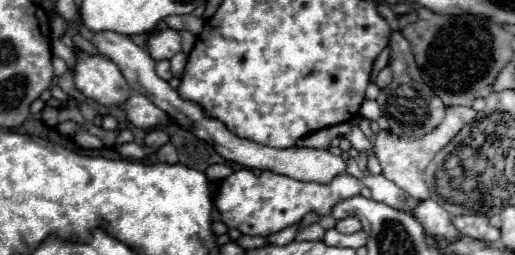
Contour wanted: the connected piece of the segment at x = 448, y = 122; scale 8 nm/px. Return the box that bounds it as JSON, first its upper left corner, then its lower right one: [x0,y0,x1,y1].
[375,106,475,200]

